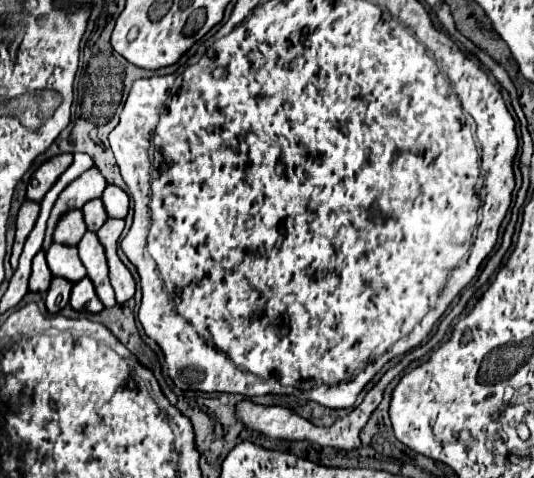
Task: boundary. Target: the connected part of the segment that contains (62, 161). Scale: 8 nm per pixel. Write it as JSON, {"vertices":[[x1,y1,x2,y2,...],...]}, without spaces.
{"vertices":[[59,154,59,156,53,156,53,158,45,160,35,170,35,178,39,180,39,186,35,190,27,190,27,198,35,200,35,202,41,202,41,198,55,184,55,180,71,166,71,162,73,162,73,154]]}

